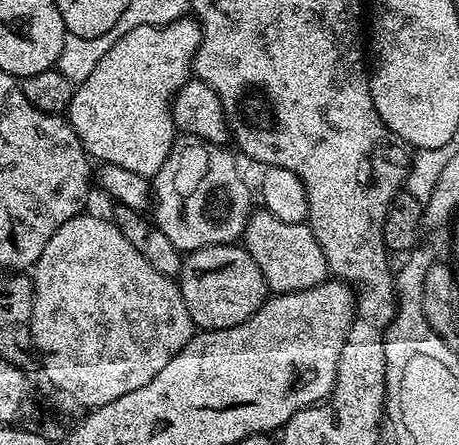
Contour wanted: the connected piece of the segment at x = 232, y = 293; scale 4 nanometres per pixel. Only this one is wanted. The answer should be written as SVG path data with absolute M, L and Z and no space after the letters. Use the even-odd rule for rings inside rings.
M240 243L211 245L187 254L180 262L178 284L182 303L186 303L192 324L200 331L234 327L250 319L270 293L254 259Z

